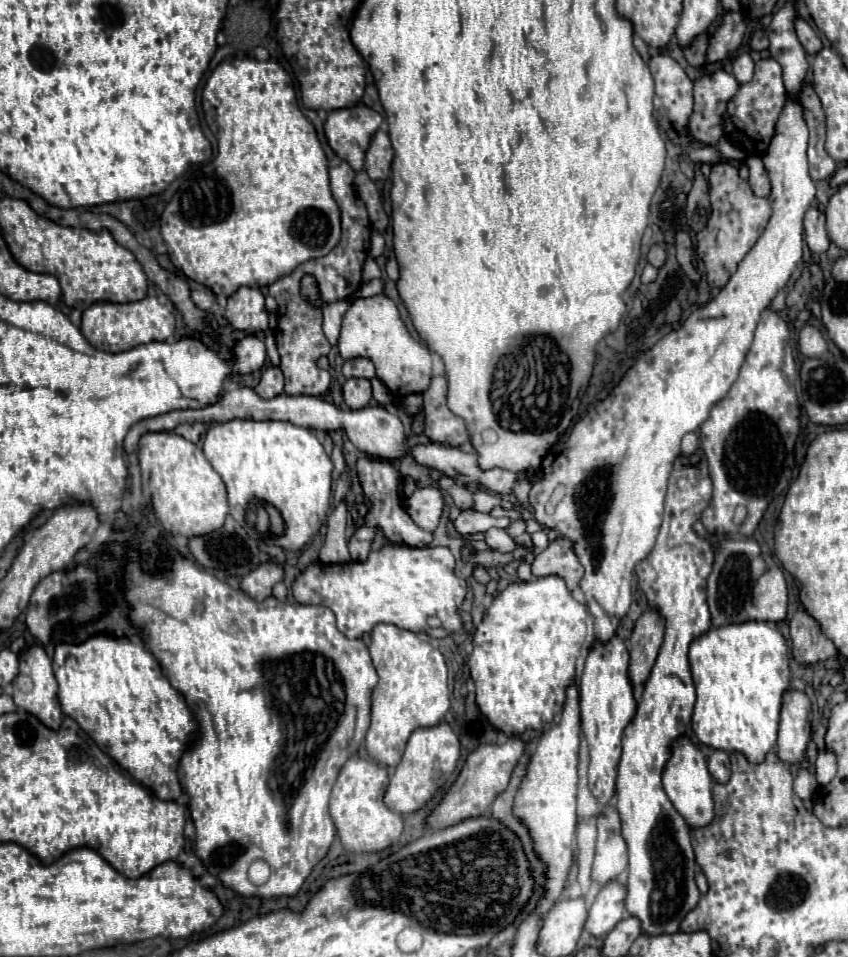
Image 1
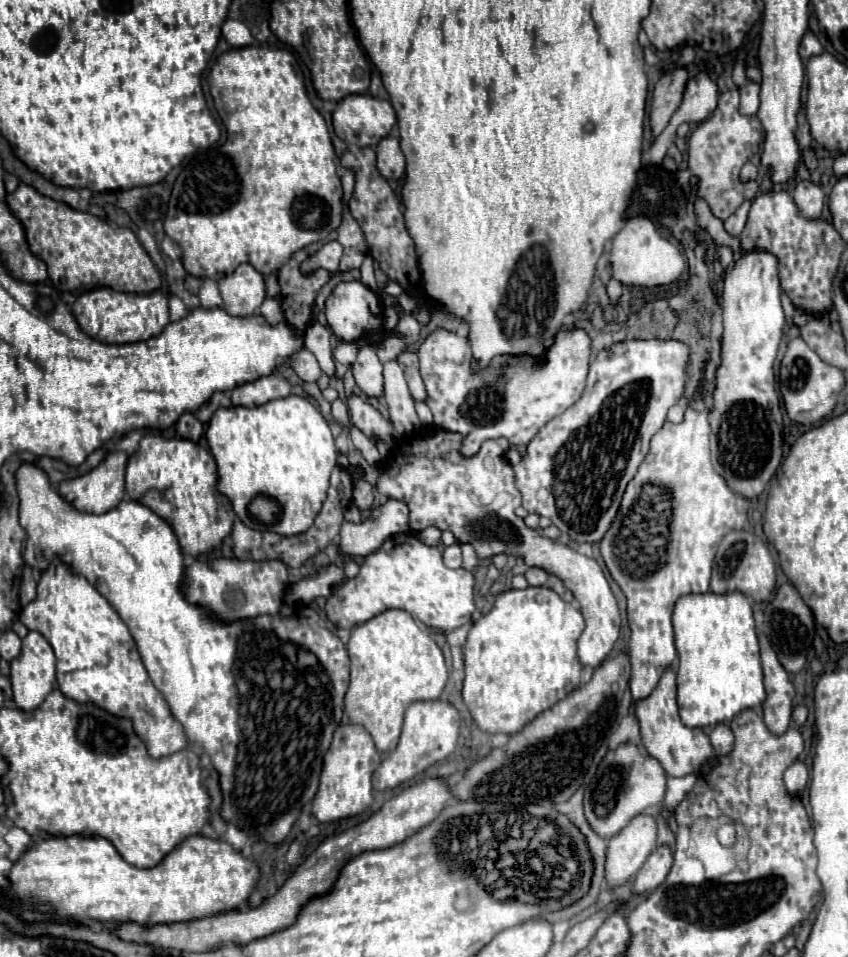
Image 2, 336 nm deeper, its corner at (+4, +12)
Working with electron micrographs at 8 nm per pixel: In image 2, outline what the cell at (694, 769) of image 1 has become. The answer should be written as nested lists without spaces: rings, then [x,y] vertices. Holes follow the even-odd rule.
[[[667,668],[649,698],[639,700],[635,704],[635,714],[641,726],[641,742],[645,750],[663,766],[667,776],[687,776],[699,772],[707,758],[715,758],[713,748],[709,744],[709,736],[701,728],[685,726],[679,718],[675,668]]]

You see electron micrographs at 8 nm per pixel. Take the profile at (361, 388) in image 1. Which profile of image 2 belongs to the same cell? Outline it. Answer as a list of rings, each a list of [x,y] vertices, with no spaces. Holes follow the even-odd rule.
[[[365,346],[359,350],[357,360],[351,366],[357,386],[367,394],[379,398],[383,394],[383,364],[379,362],[373,346]]]

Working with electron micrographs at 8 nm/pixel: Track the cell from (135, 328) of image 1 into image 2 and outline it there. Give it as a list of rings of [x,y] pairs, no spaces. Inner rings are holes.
[[[99,288],[79,296],[77,302],[73,304],[73,314],[81,324],[83,332],[107,344],[127,344],[147,340],[151,336],[157,336],[169,324],[169,306],[167,298],[161,292],[125,294],[113,288]]]

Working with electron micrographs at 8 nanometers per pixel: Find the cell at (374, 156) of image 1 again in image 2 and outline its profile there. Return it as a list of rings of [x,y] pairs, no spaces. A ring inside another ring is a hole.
[[[385,136],[377,144],[377,170],[387,180],[399,180],[405,172],[405,158],[399,148],[399,140]]]

